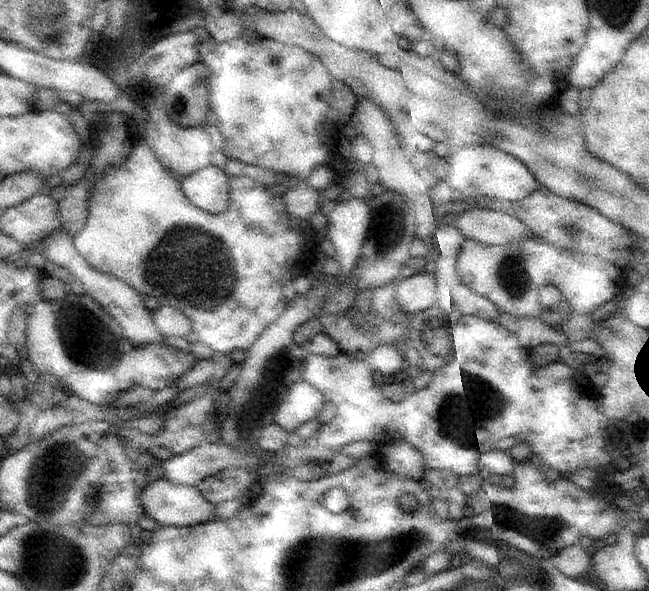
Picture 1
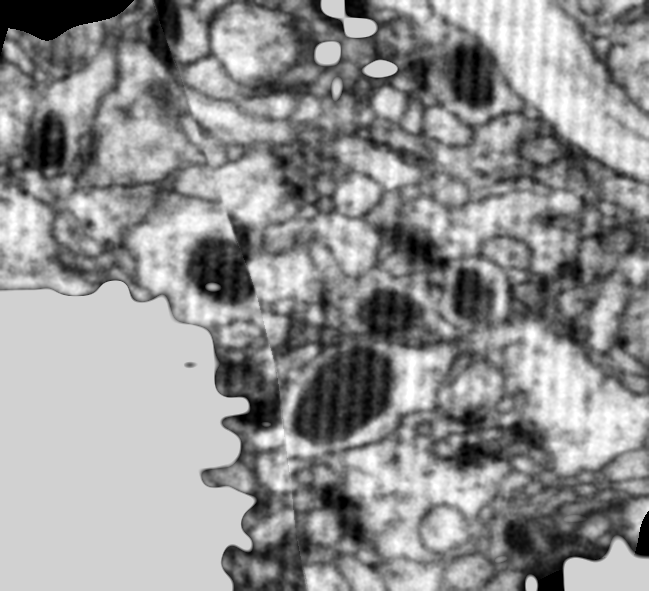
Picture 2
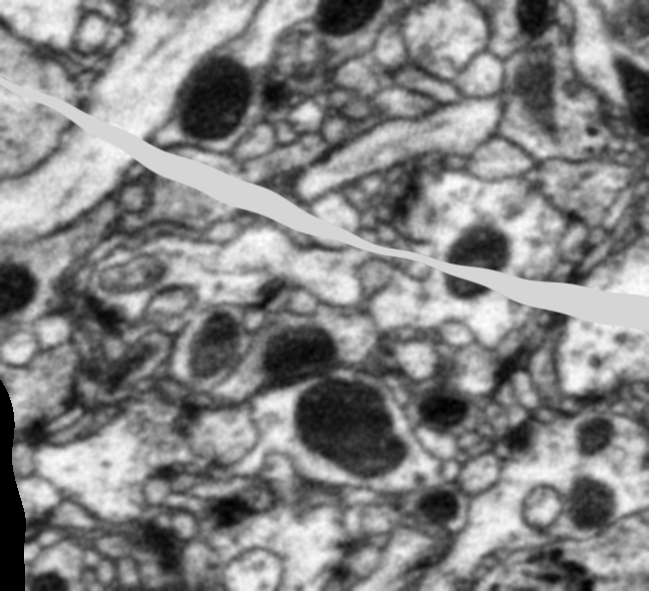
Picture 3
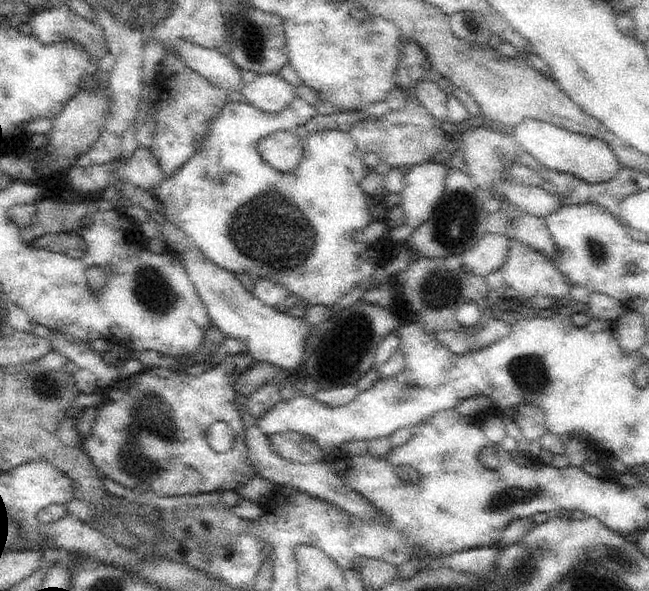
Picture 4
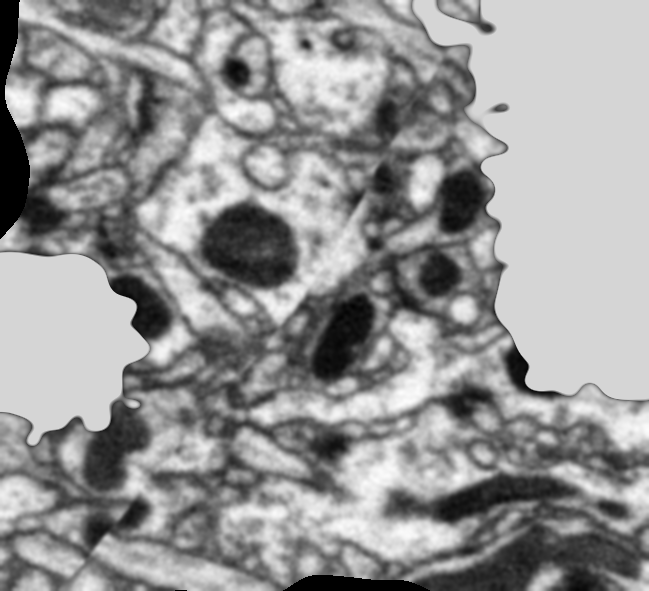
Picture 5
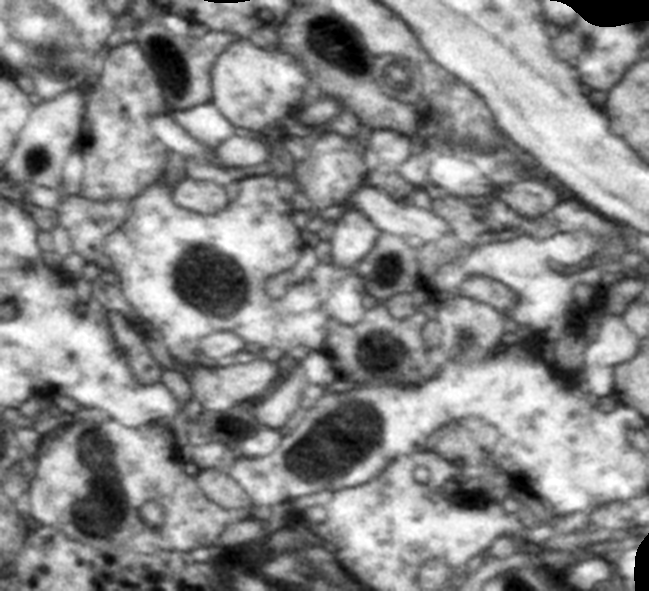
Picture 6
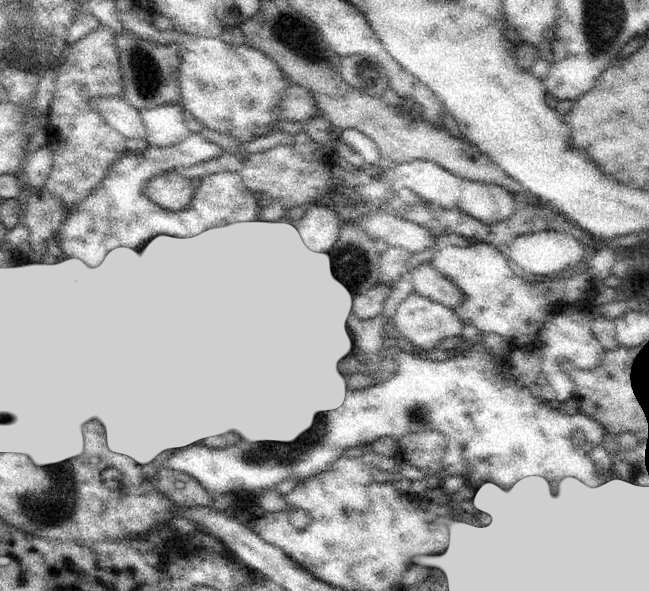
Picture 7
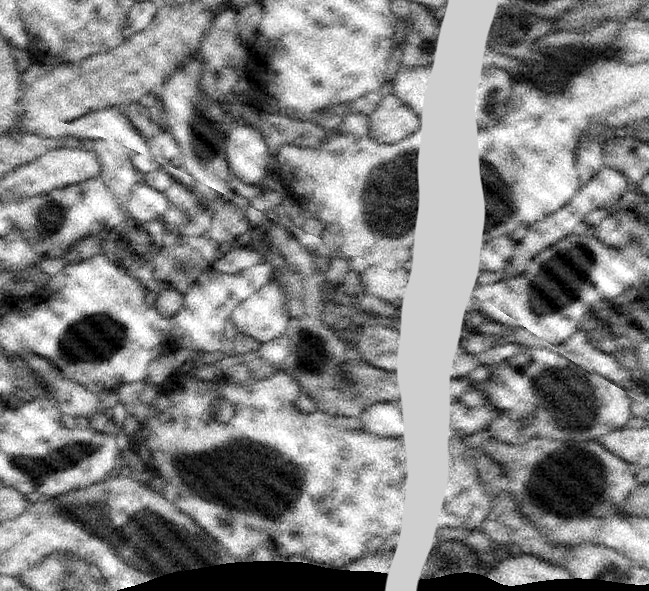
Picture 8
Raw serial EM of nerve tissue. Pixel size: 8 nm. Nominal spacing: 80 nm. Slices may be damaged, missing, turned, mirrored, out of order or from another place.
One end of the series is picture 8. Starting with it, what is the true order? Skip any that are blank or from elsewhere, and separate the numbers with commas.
8, 1, 5, 4, 7, 6, 2, 3

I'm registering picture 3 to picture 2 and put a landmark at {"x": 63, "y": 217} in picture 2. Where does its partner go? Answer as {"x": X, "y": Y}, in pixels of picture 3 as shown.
{"x": 637, "y": 190}

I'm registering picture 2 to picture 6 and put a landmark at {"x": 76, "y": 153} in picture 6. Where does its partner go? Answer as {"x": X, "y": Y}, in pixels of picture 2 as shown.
{"x": 87, "y": 144}

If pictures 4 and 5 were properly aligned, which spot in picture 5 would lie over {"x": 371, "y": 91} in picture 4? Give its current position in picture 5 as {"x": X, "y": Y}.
{"x": 353, "y": 109}

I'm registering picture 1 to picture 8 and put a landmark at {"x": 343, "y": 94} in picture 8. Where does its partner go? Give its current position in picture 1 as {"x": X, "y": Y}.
{"x": 258, "y": 163}

